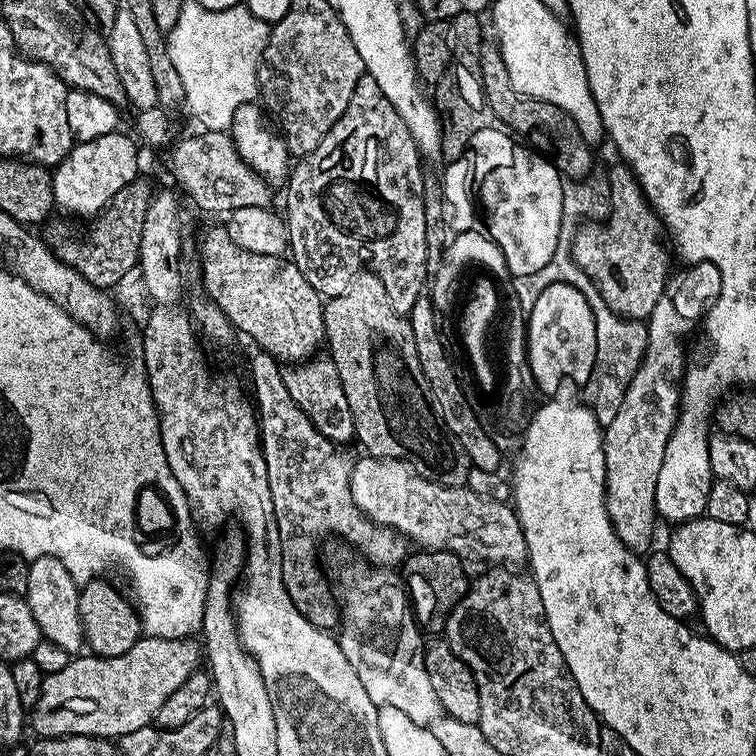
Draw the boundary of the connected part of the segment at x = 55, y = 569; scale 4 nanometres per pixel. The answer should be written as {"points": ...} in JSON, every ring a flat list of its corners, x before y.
{"points":[[43,556,31,561,28,565,30,579,26,581,23,599,28,601,28,609,34,614,34,622,38,622,38,630,43,639,62,646,70,654,80,654,85,651,82,618,78,614,78,598,80,588,70,578,70,570,58,562,53,556]]}

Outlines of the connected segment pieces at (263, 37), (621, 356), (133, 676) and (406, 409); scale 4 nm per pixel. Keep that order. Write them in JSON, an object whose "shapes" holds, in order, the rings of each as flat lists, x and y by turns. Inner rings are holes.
{"shapes":[[[198,2,184,3,178,14,178,22,174,22,172,31,167,33,166,43,170,59,182,78,186,108,192,111,192,116,200,123,201,129,209,132,231,129,232,119,238,109,243,104,251,104,257,99,256,69,260,55,268,44,269,31,270,24,255,17,247,6,210,10]],[[602,302,595,305,597,326,597,357,590,383,592,401,590,407,596,421,602,426,614,422,614,414,622,410,622,398,626,398,626,390,643,362,648,349,648,325,643,320,627,320,614,310,610,310]],[[141,635,138,642,134,642,134,646,130,646,130,650,126,650,126,654,118,654,117,656,93,656,91,654,80,654,75,658,69,659,66,666,62,666,62,670,58,670,58,674,50,674,44,677,41,688,41,696,34,704,36,713,31,713,30,724,40,731,39,735,44,738,53,736,99,736,101,738,119,738,126,734,131,734,134,730,142,730,149,727,155,721,158,710,162,706,162,702,166,702,166,698,170,698,170,694,174,694,174,690,178,690,178,686,182,686,182,682,186,682,186,678,190,678,190,674,194,674,202,664,202,648,199,643,195,644,195,639,185,638,182,640,171,640,170,638,158,638,157,636]],[[375,274,357,276,345,292,325,303,324,337,327,355,338,366,338,378,342,378,356,423,355,439,360,440,363,451,414,462,428,479,451,488,467,485,468,475,474,472,470,458,462,450,462,442,452,439,434,407,407,315,394,310,386,286]]]}

